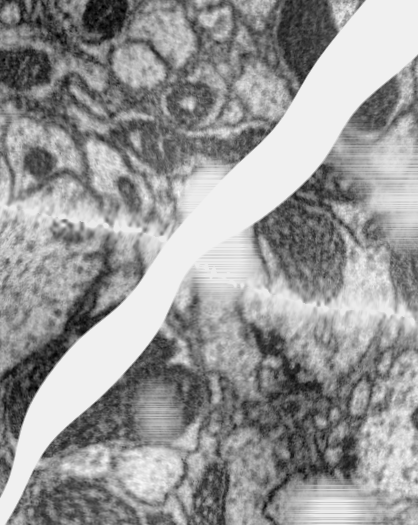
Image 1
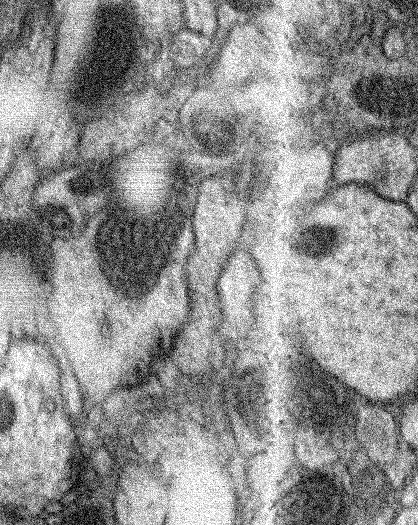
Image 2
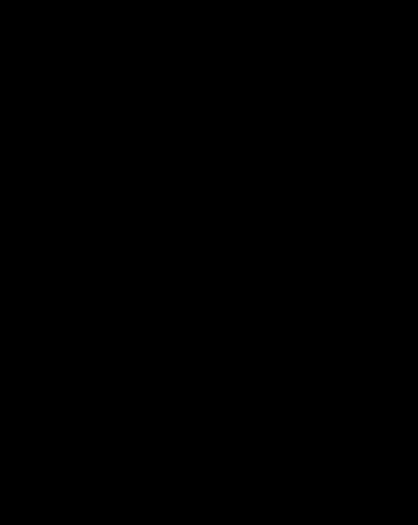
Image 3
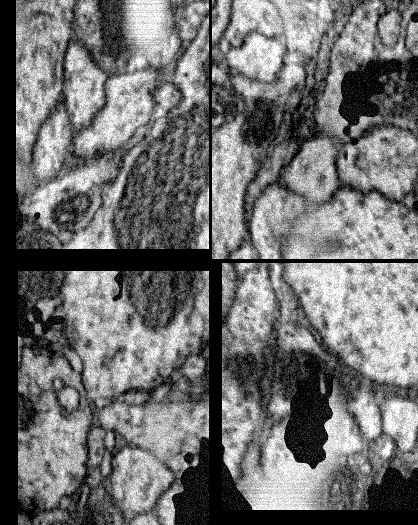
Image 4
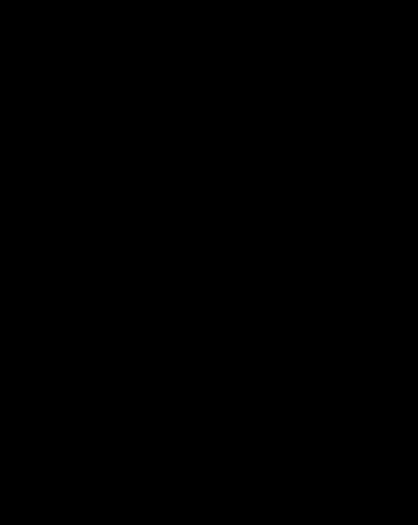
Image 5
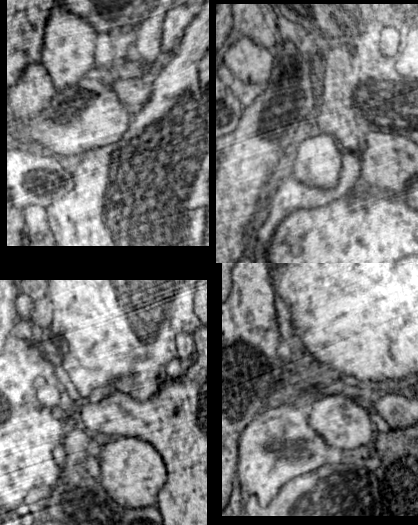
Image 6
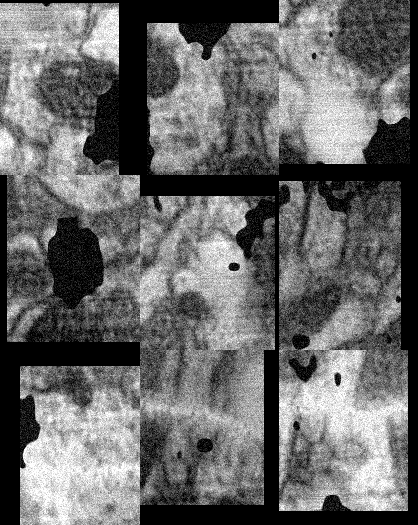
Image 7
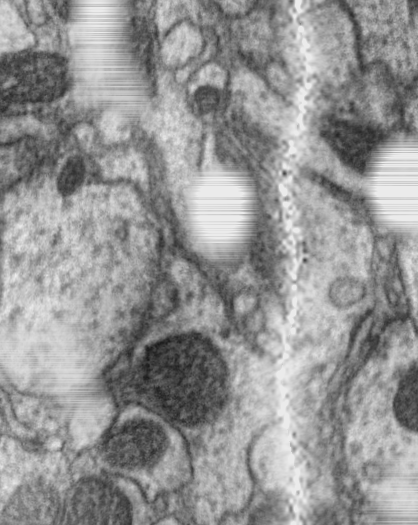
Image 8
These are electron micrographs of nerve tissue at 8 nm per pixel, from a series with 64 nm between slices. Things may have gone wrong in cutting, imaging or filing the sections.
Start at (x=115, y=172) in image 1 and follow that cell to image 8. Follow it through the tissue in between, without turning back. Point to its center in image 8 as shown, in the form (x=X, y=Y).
(x=114, y=125)

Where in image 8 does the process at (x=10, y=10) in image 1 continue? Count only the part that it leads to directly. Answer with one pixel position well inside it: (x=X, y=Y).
(x=33, y=8)

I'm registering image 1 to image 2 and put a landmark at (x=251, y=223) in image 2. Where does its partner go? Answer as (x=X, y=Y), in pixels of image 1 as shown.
(x=163, y=196)

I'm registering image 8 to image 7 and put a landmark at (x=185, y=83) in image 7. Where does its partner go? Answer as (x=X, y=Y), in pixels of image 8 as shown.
(x=386, y=415)

